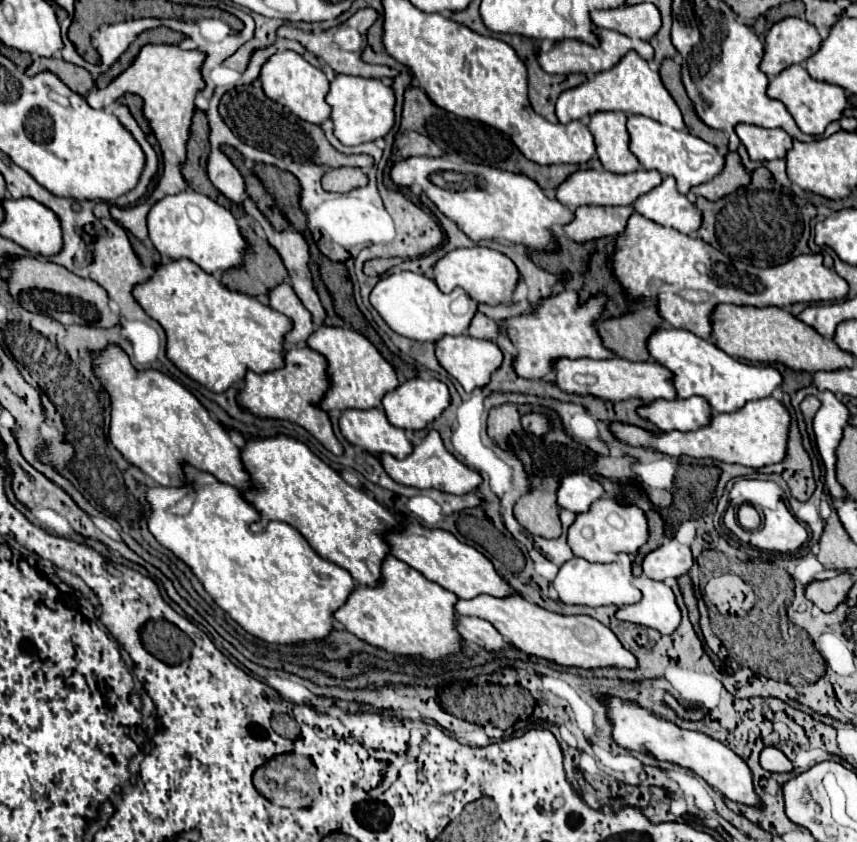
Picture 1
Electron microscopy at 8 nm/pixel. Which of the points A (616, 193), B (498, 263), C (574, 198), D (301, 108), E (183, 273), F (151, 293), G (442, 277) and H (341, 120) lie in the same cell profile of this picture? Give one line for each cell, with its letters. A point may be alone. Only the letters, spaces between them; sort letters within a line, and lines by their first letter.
A C
B G
D
E F
H

